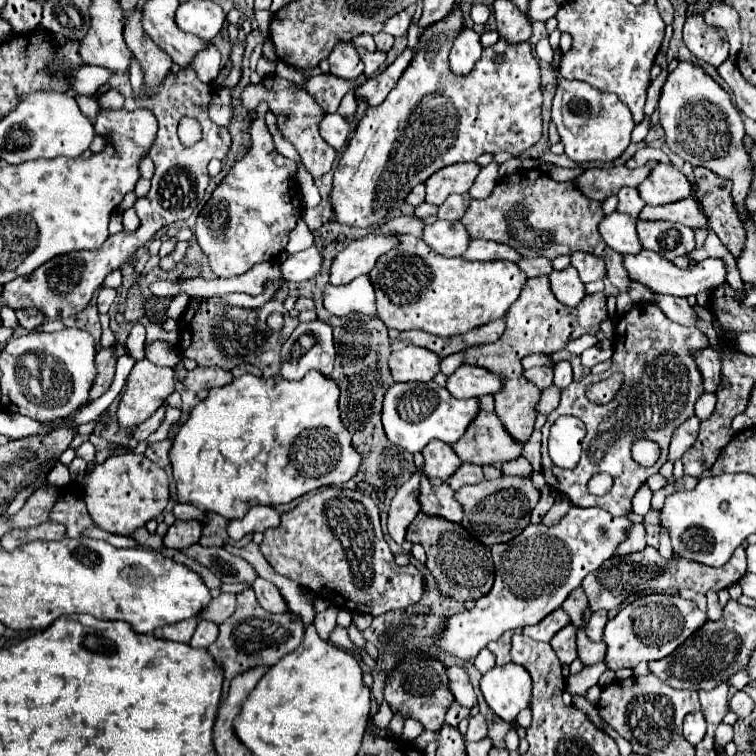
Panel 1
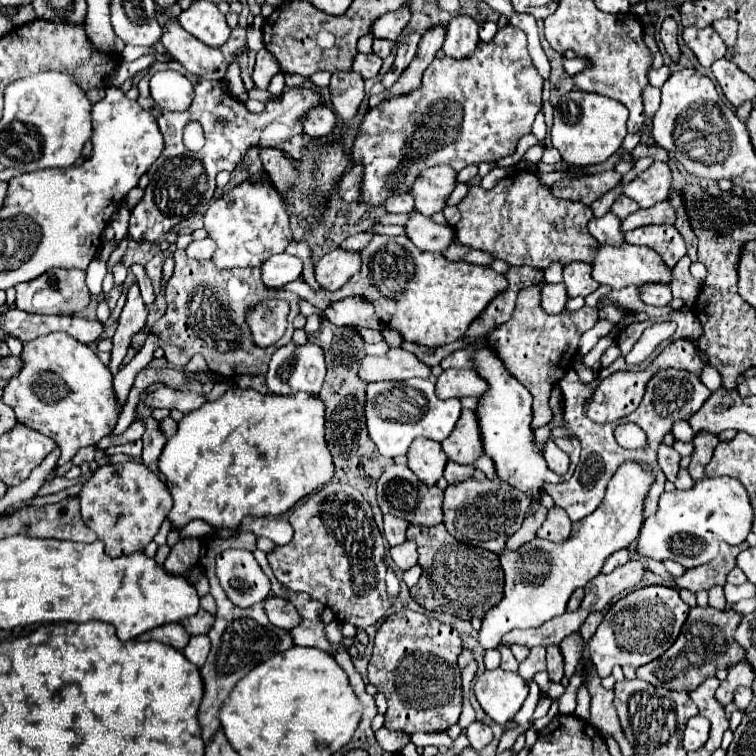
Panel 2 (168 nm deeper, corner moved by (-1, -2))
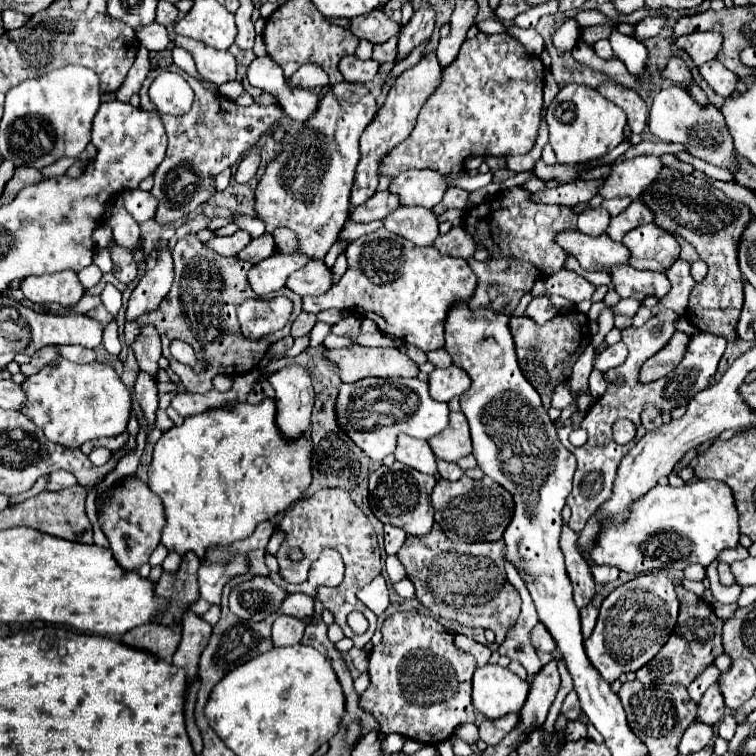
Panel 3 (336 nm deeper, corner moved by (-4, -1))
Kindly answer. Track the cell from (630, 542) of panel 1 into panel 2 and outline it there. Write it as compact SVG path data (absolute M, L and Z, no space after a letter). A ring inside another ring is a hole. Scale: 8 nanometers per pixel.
M624 548L624 550L620 550L620 552L614 552L614 554L606 560L606 566L602 568L602 574L608 574L608 572L616 570L618 566L626 564L628 560L630 560L630 550L628 550L628 548Z

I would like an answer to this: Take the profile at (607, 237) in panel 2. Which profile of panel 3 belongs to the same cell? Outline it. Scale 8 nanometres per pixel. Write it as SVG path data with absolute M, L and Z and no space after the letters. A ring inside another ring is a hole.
M585 207L579 213L579 221L577 221L577 229L581 233L589 233L589 235L597 235L597 233L605 233L605 225L609 225L609 213L605 213L603 207Z

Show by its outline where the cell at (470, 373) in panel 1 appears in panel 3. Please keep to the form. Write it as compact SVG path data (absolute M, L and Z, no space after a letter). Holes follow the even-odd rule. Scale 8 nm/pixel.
M455 365L447 369L435 369L429 373L429 395L435 401L449 401L451 397L459 397L469 387L469 375Z

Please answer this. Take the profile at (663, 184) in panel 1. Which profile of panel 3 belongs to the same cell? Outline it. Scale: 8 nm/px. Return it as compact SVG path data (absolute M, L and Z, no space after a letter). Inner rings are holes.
M639 155L633 159L623 159L619 163L611 165L611 173L603 177L603 187L599 189L599 195L603 199L613 197L631 197L639 199L641 189L657 177L657 173L663 169L663 163L655 155Z

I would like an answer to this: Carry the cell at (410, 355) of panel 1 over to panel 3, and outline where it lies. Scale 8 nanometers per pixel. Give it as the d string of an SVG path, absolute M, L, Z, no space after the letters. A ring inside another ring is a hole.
M343 347L325 349L325 357L337 365L341 381L353 383L361 377L417 377L417 365L399 349Z

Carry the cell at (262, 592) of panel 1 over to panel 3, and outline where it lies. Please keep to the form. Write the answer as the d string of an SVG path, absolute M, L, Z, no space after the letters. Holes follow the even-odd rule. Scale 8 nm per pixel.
M281 615L275 619L273 629L271 629L271 639L275 647L285 647L285 645L295 645L301 641L305 631L305 625L301 625L299 619L291 615Z

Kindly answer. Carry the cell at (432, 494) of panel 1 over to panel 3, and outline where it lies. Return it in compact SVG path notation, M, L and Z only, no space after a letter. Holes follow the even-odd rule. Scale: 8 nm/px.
M395 461L391 467L379 467L369 475L369 505L375 517L381 523L389 523L401 527L407 535L419 537L429 533L433 527L433 507L429 505L429 493L433 491L435 477L427 473L419 473L413 467L401 465Z

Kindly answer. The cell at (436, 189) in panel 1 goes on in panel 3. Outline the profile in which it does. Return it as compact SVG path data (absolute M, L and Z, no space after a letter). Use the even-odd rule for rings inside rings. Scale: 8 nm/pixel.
M411 169L405 173L399 173L391 183L389 183L389 193L399 197L401 205L421 205L421 207L435 207L447 185L445 185L445 175L431 171L431 169Z

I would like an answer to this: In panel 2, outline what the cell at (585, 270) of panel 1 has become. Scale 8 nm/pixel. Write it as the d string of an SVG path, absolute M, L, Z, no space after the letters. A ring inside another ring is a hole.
M570 262L564 266L564 284L572 296L588 296L600 284L592 278L592 266L586 262Z

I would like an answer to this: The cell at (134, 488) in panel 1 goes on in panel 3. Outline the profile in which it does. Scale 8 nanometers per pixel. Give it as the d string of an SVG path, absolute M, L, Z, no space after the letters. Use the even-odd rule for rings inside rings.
M135 475L125 477L121 483L115 485L113 497L105 503L105 507L99 509L97 517L103 533L111 543L111 553L125 573L137 571L141 565L149 561L151 553L159 545L161 529L165 525L165 515L159 497L155 497L155 493L147 487L147 483L143 483Z

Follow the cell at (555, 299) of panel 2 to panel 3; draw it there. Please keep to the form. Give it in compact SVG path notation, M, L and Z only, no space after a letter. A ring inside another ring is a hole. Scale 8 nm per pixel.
M535 297L531 299L531 303L525 309L525 317L537 321L537 325L543 325L545 321L549 321L551 317L557 315L557 309L549 303L549 297Z

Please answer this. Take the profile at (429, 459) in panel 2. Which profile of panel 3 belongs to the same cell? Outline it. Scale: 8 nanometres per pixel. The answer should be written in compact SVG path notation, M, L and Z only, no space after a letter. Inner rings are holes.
M405 433L397 435L397 449L395 449L395 459L399 463L405 463L421 473L429 473L435 475L437 473L437 463L435 463L435 455L429 449L427 441L421 439L413 439Z

